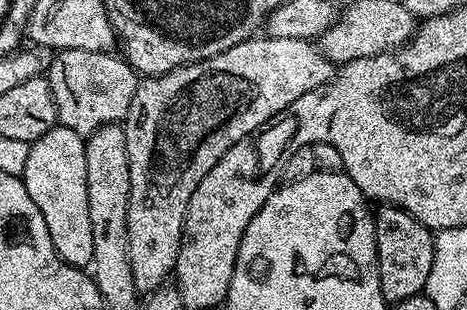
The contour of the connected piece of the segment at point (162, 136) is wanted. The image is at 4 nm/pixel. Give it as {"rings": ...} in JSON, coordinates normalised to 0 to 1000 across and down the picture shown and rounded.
{"rings":[[[548,116],[490,155],[490,168],[473,168],[448,194],[415,200],[403,213],[379,219],[370,232],[315,245],[300,261],[293,297],[285,310],[285,335],[276,335],[276,361],[268,390],[261,397],[268,423],[268,477],[276,490],[276,594],[281,597],[281,629],[276,632],[276,839],[285,852],[285,903],[289,932],[300,942],[321,942],[334,935],[338,923],[351,919],[368,894],[379,839],[379,813],[388,800],[392,771],[392,726],[400,694],[400,661],[405,645],[413,645],[413,619],[422,619],[422,594],[439,581],[448,542],[499,477],[520,445],[535,445],[557,413],[574,403],[582,387],[595,384],[606,358],[617,355],[636,323],[636,310],[653,310],[670,284],[696,274],[713,245],[713,206],[698,181],[690,158],[672,132],[655,135],[653,129],[602,129],[600,123],[574,123],[570,116]]]}

